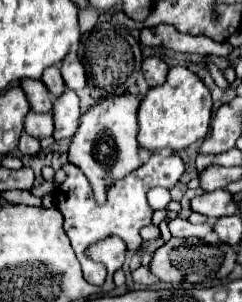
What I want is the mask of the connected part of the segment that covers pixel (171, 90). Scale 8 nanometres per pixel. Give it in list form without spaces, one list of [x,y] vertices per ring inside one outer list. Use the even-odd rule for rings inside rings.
[[[174,66],[174,68],[170,68],[166,82],[162,86],[150,88],[140,104],[138,142],[140,142],[140,146],[144,146],[148,150],[188,148],[190,144],[204,140],[204,136],[210,130],[210,120],[212,120],[210,90],[194,72],[190,72],[184,66]]]

